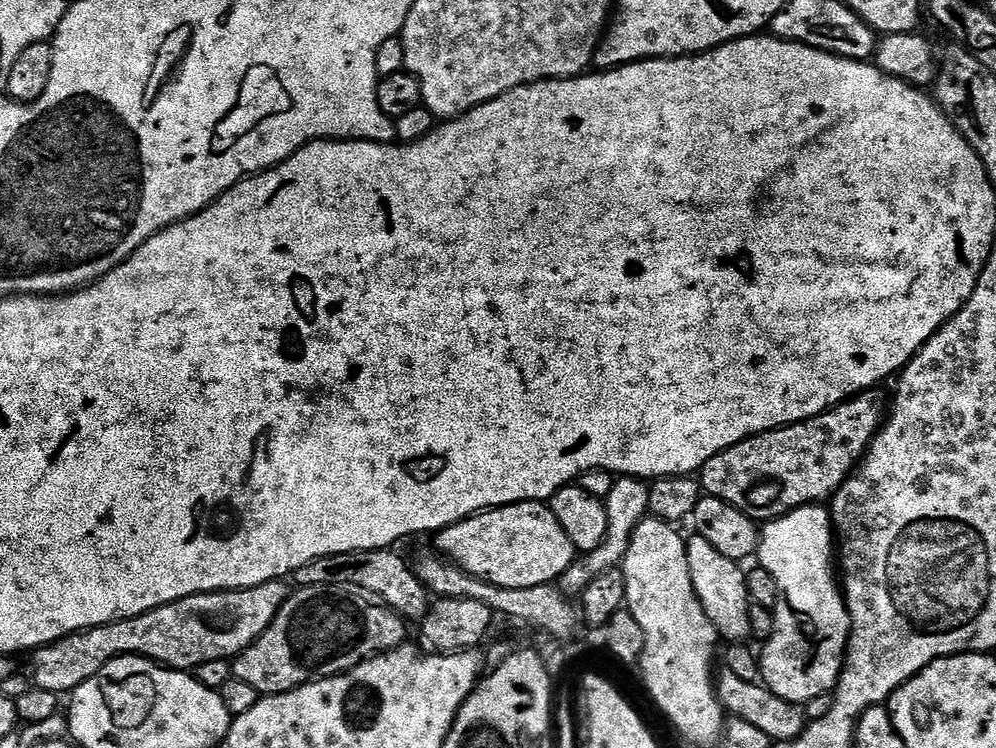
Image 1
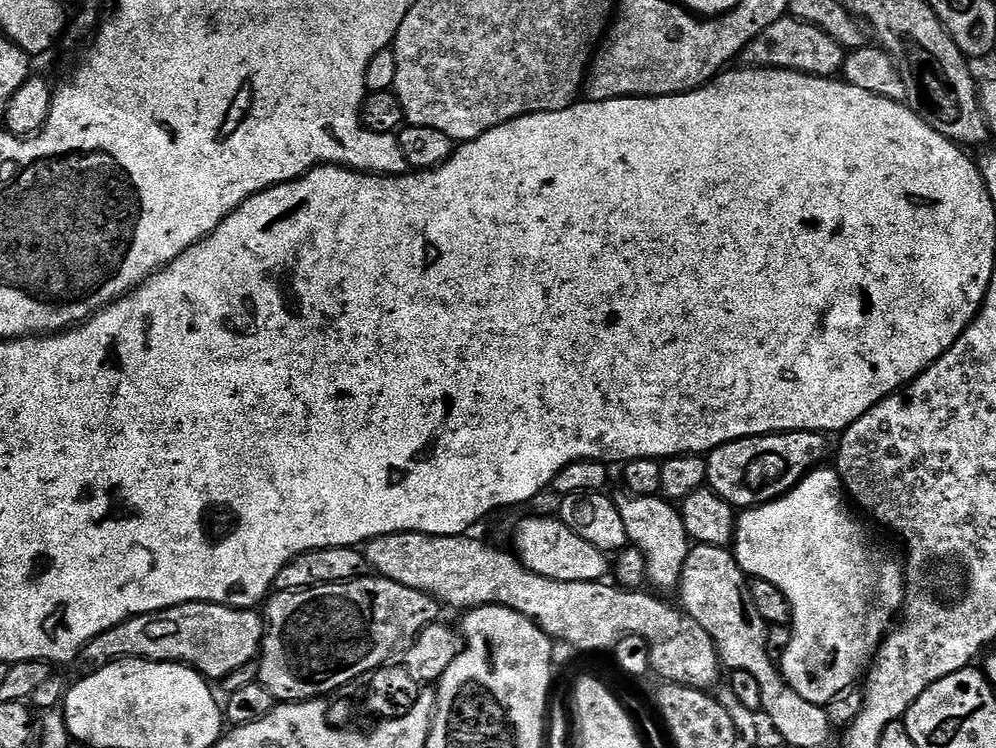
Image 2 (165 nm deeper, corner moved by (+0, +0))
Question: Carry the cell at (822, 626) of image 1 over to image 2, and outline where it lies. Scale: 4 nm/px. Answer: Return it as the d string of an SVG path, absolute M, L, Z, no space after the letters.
M821 466L779 500L741 511L736 522L734 555L745 577L778 586L792 611L790 646L778 662L783 678L806 702L821 706L867 673L904 606L904 564L875 544L855 515L840 476L831 467Z

